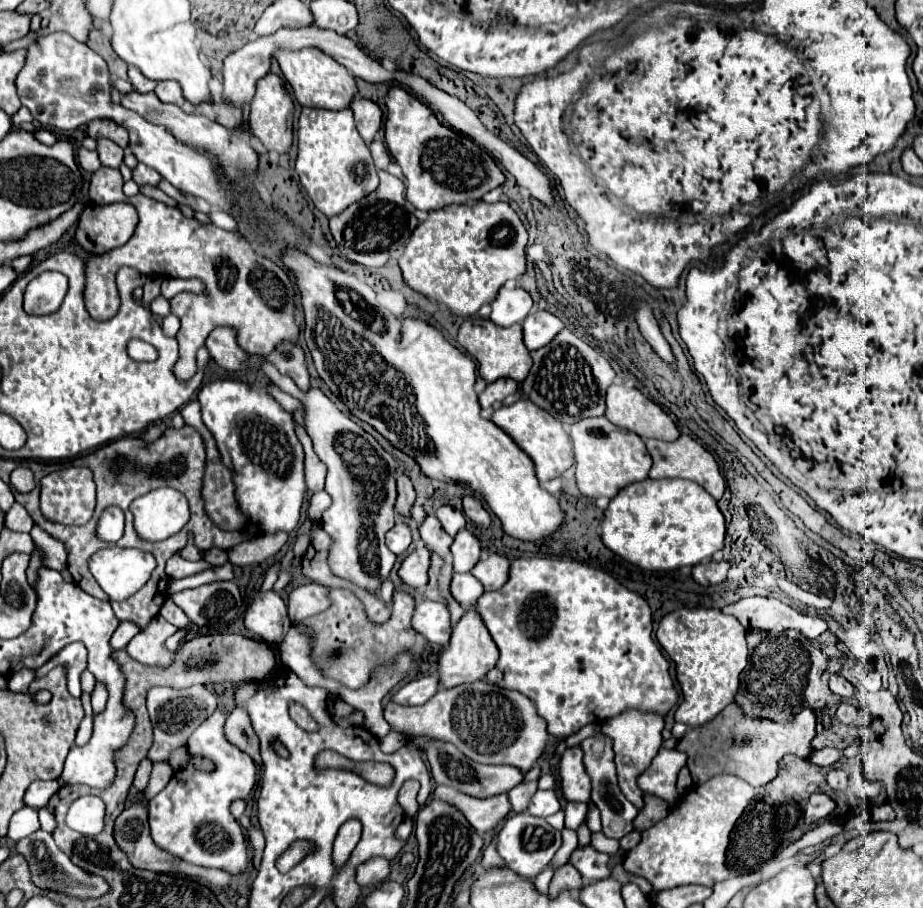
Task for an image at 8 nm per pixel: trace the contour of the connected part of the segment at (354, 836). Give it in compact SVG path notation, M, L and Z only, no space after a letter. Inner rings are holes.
M349 819L337 833L337 839L335 839L335 845L333 845L333 861L337 867L341 867L347 859L349 859L349 853L351 849L359 843L361 839L361 821L359 819Z

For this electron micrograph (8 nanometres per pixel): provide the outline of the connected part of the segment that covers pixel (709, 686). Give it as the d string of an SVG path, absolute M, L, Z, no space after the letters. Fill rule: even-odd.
M677 609L665 615L657 629L657 641L677 665L677 681L681 685L681 703L675 719L697 727L711 721L725 709L739 687L739 675L747 666L747 630L741 623L719 609Z

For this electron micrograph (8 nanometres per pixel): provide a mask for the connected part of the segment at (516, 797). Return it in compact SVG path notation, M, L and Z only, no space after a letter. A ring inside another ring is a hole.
M521 781L509 791L509 801L513 805L513 813L527 811L533 795L537 793L537 781Z

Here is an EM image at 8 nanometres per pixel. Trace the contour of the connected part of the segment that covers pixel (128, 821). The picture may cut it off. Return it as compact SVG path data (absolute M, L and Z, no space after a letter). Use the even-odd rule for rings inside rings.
M137 801L133 803L129 809L125 809L117 821L115 821L115 839L117 839L117 845L127 853L129 861L133 865L137 865L139 869L149 869L149 871L159 871L159 873L183 873L187 877L203 877L203 879L211 879L213 885L227 885L229 883L229 875L225 871L217 871L217 869L205 869L205 867L197 867L197 865L191 865L171 853L167 853L165 849L157 847L151 839L151 833L149 833L149 809L147 809L147 803L145 801Z

